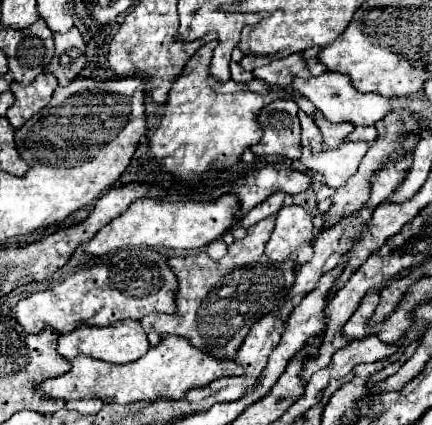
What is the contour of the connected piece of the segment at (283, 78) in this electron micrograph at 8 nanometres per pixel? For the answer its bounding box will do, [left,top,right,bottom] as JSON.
[253,53,311,87]

